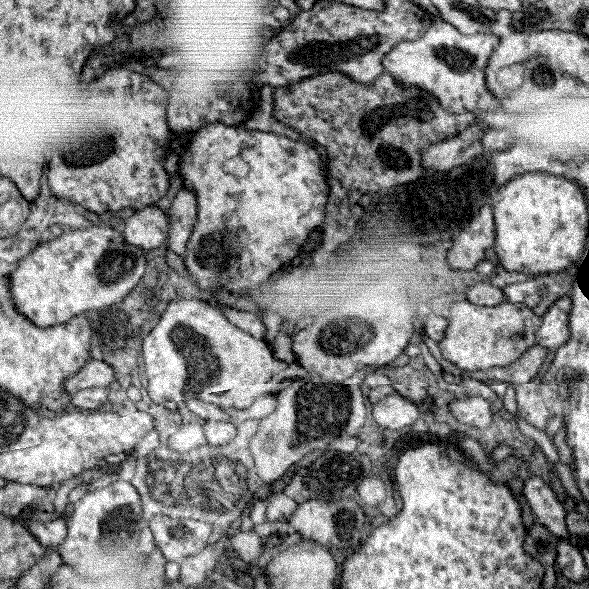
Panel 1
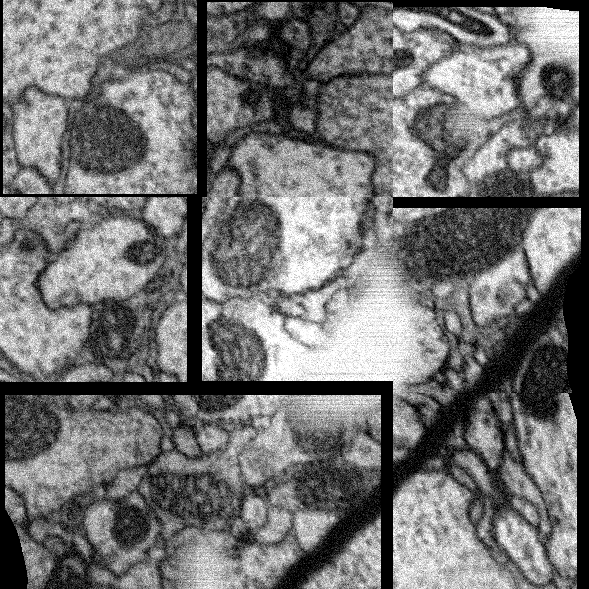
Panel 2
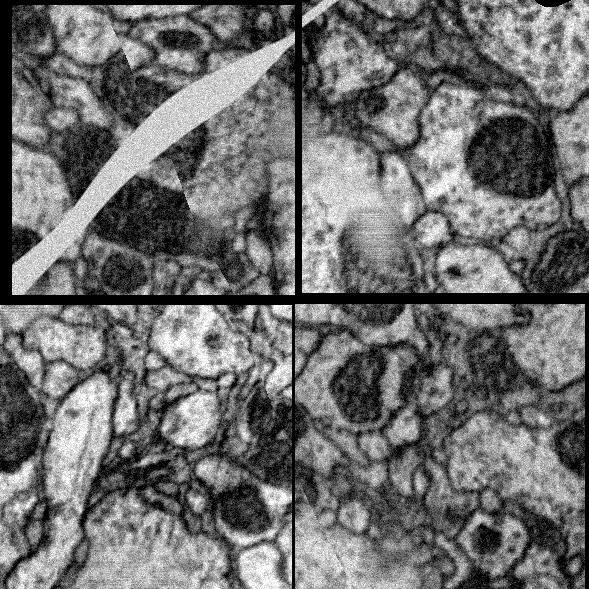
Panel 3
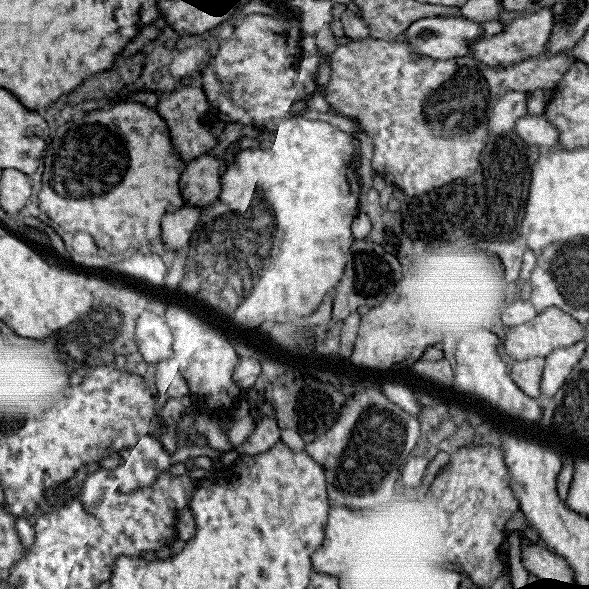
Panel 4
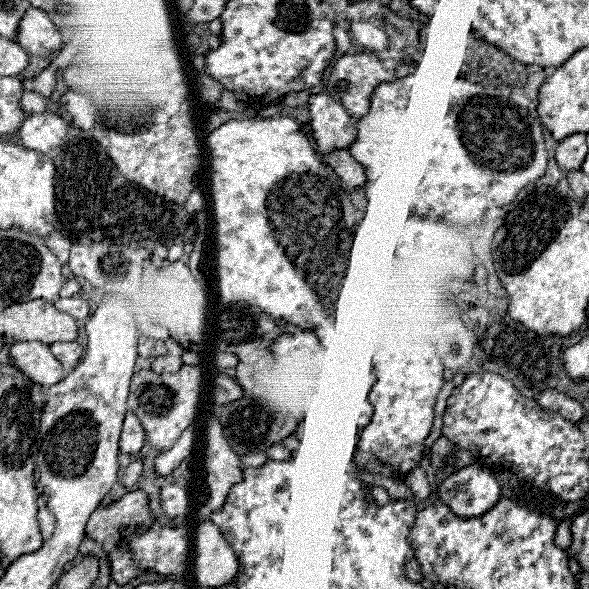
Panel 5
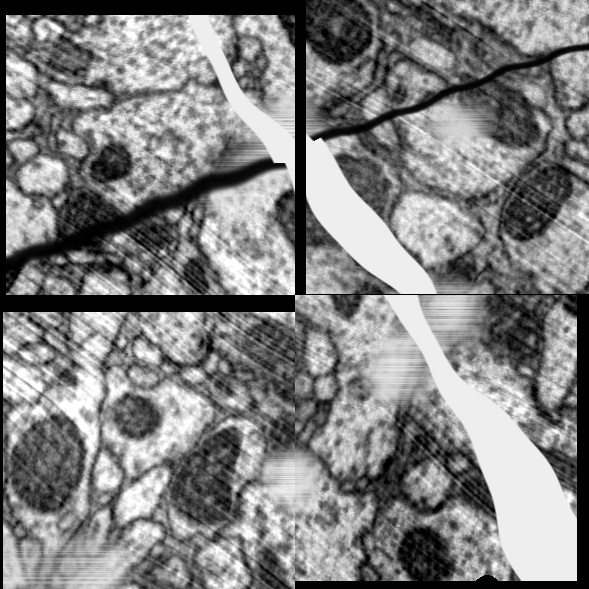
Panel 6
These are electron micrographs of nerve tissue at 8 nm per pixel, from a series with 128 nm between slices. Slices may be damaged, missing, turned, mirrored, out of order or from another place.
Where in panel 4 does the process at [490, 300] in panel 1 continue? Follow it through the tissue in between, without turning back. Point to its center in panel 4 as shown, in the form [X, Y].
[518, 312]

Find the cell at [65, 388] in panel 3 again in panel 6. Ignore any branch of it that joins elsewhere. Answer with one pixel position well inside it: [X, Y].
[39, 355]

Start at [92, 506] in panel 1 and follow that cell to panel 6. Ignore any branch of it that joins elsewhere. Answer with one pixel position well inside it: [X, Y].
[428, 484]

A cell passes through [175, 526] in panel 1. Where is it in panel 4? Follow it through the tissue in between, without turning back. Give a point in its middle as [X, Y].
[187, 530]

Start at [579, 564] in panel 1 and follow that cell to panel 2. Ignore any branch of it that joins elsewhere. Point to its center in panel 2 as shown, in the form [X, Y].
[518, 538]

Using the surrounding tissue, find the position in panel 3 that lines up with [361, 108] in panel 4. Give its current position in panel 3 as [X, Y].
[256, 140]

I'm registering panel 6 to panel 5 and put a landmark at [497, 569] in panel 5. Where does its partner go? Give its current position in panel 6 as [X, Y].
[449, 572]

